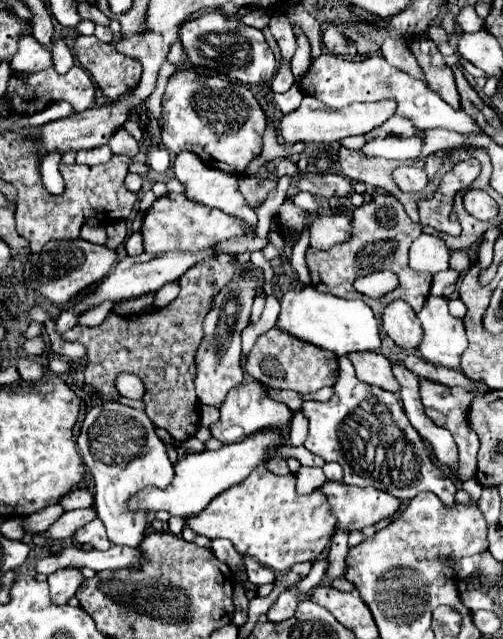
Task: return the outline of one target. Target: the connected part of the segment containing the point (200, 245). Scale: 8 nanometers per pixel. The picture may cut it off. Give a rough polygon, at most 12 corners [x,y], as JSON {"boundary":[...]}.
{"boundary":[[166,193],[146,211],[144,251],[200,251],[244,221]]}

